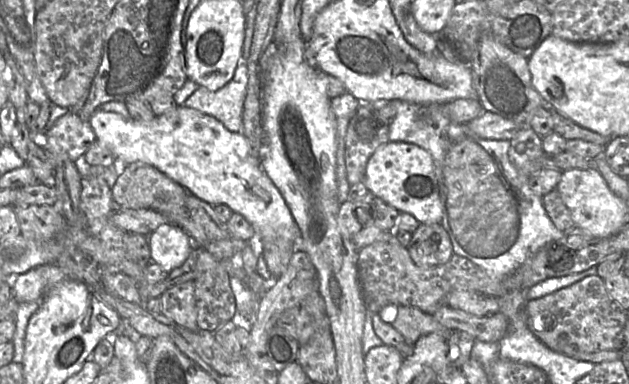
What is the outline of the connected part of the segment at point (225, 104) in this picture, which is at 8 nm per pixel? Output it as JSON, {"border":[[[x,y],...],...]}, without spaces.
{"border":[[[241,56],[233,78],[224,87],[211,91],[199,86],[187,98],[184,105],[218,119],[231,132],[244,134],[243,108],[247,86],[247,60]]]}

